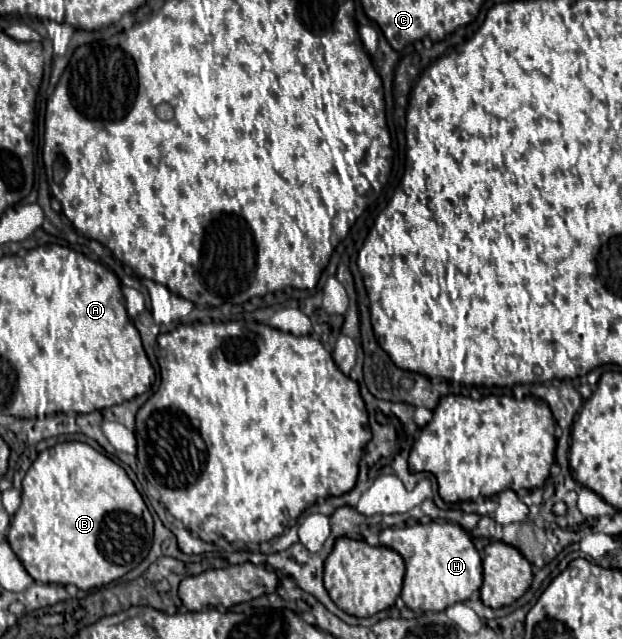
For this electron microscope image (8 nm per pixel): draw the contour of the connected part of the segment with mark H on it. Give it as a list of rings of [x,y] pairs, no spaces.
[[[427,523],[403,529],[385,529],[379,535],[379,545],[397,551],[407,567],[401,599],[413,611],[445,611],[453,603],[467,601],[481,587],[483,569],[481,555],[467,531],[457,523]]]

